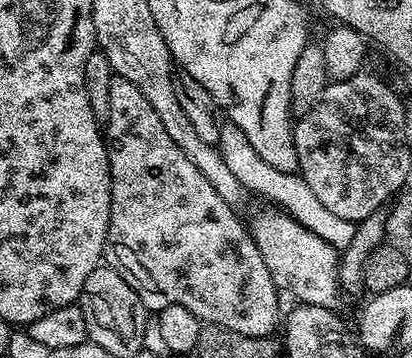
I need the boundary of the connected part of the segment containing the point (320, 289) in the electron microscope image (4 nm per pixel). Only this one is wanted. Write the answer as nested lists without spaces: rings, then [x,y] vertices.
[[[280,207],[261,209],[251,221],[253,242],[259,247],[259,255],[263,255],[263,263],[267,263],[267,271],[271,271],[271,279],[282,294],[290,293],[294,302],[315,307],[327,307],[336,310],[337,304],[343,301],[341,284],[339,283],[339,251],[331,247],[315,231],[307,231],[296,219]]]

